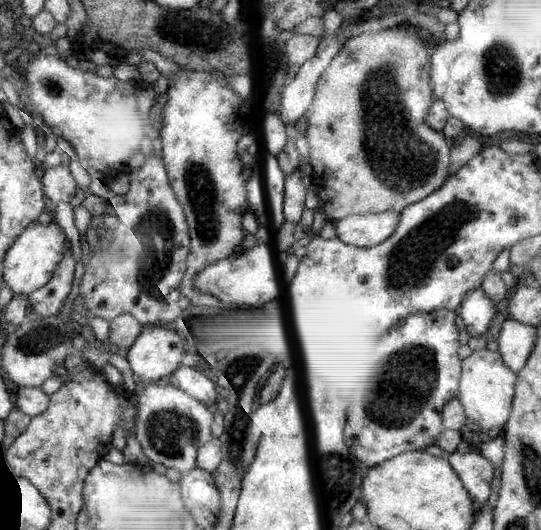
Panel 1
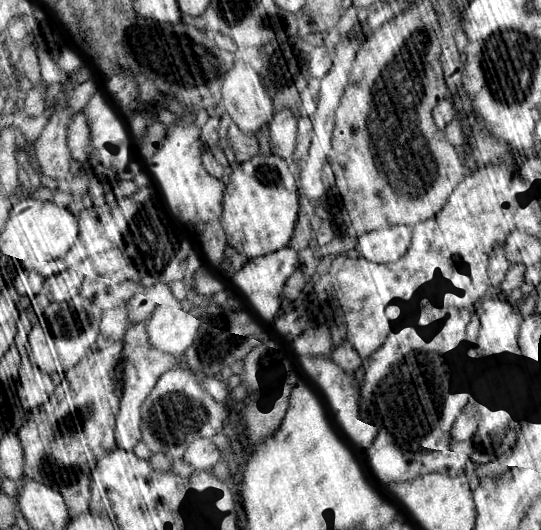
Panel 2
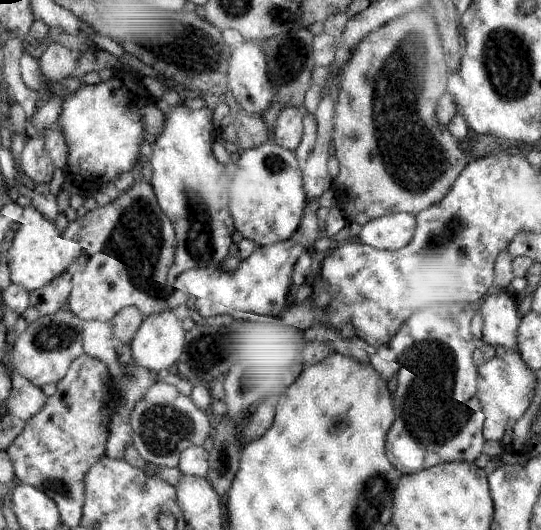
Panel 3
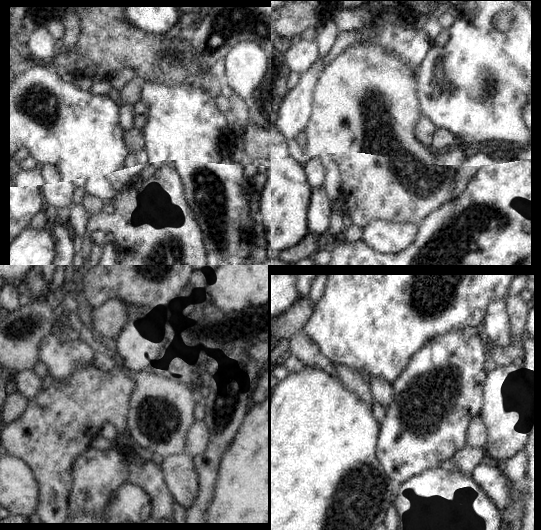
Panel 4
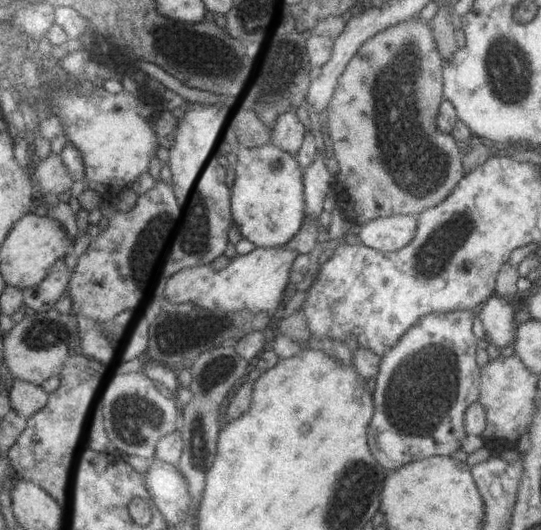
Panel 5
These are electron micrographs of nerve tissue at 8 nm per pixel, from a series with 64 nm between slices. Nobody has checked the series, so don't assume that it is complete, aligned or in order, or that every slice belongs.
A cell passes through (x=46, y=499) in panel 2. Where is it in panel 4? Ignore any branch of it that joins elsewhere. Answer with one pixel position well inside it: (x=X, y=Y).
(x=17, y=491)

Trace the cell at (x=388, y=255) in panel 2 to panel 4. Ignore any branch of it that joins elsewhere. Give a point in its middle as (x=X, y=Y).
(x=383, y=237)

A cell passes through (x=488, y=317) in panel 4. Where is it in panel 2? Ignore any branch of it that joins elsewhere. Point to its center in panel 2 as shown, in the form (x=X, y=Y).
(x=499, y=323)

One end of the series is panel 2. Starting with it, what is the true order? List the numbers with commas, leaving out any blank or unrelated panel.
2, 3, 5, 1, 4

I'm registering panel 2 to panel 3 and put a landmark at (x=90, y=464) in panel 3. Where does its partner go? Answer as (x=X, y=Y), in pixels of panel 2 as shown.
(x=95, y=456)

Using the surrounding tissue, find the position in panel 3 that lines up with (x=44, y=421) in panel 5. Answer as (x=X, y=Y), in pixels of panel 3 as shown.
(x=42, y=421)

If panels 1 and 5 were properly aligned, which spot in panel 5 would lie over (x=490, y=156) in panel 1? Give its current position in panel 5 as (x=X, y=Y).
(x=496, y=162)

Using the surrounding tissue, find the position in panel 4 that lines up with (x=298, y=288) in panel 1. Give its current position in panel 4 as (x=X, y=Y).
(x=332, y=301)

